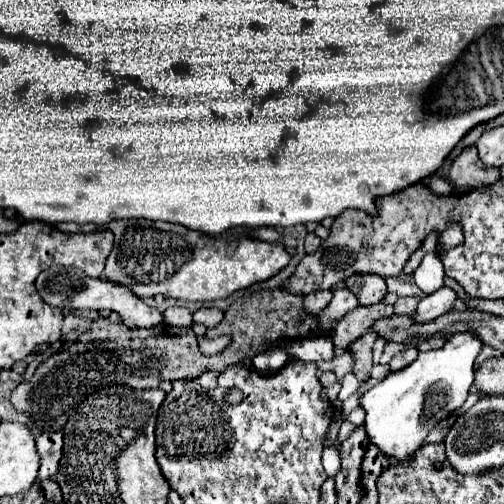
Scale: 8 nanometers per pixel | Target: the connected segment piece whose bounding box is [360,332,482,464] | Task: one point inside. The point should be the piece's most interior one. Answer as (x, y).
(400, 411)

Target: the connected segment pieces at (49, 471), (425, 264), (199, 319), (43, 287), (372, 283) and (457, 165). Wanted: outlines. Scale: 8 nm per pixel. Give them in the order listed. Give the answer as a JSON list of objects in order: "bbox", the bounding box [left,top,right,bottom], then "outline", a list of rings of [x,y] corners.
[{"bbox":[36,432,62,478],"outline":[[[44,432],[36,438],[36,450],[40,452],[40,472],[38,478],[52,478],[58,470],[58,462],[62,458],[62,434],[60,432]]]},{"bbox":[414,251,445,295],"outline":[[[436,251],[424,254],[420,266],[414,272],[416,285],[425,295],[437,291],[444,285],[445,270],[440,264],[440,256]]]},{"bbox":[192,308,224,328],"outline":[[[200,308],[192,316],[192,326],[194,324],[203,324],[208,328],[213,328],[222,320],[222,314],[224,312],[218,310],[218,308]]]},{"bbox":[36,266,164,328],"outline":[[[52,266],[44,270],[36,278],[36,290],[42,296],[42,300],[50,306],[58,308],[80,308],[80,310],[114,310],[122,316],[122,322],[128,328],[152,328],[164,322],[164,314],[158,308],[152,308],[144,304],[140,298],[136,298],[126,286],[114,284],[114,282],[102,282],[98,278],[86,276],[80,268],[62,268]]]},{"bbox":[346,274,386,306],"outline":[[[356,274],[346,280],[346,286],[350,292],[354,292],[360,300],[362,306],[376,304],[384,298],[386,294],[386,282],[382,276],[372,276],[372,274]]]},{"bbox":[448,146,500,190],"outline":[[[474,146],[464,148],[462,154],[454,158],[448,176],[452,178],[452,182],[456,184],[458,190],[464,190],[464,188],[484,188],[484,186],[500,180],[498,168],[484,166],[480,162],[478,152],[476,152]]]}]

